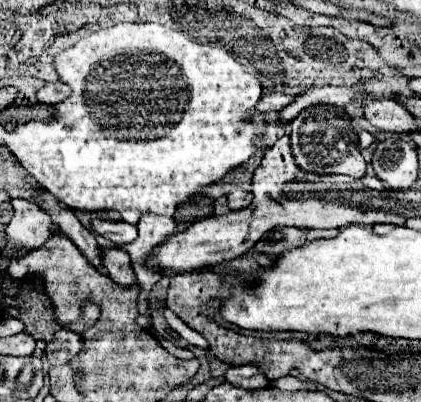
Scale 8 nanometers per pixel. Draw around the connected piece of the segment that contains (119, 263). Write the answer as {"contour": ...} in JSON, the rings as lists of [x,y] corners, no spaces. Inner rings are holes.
{"contour":[[[102,249],[104,253],[104,267],[108,271],[108,277],[120,285],[120,287],[132,287],[136,285],[136,275],[130,263],[130,255],[122,249]]]}

